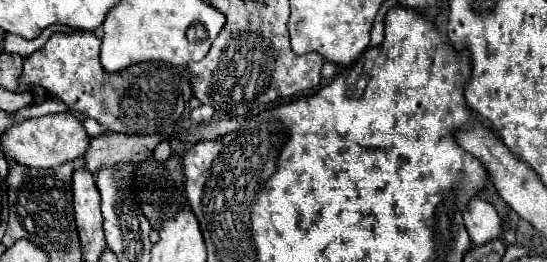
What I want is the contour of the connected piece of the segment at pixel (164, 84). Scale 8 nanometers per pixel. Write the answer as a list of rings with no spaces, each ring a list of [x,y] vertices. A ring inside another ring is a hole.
[[[92,32],[52,34],[44,48],[36,50],[24,60],[20,82],[42,86],[58,96],[74,116],[94,118],[102,128],[120,134],[168,134],[180,120],[188,96],[192,96],[188,82],[182,76],[184,68],[164,62],[142,62],[122,72],[110,74],[100,64],[101,39]]]

